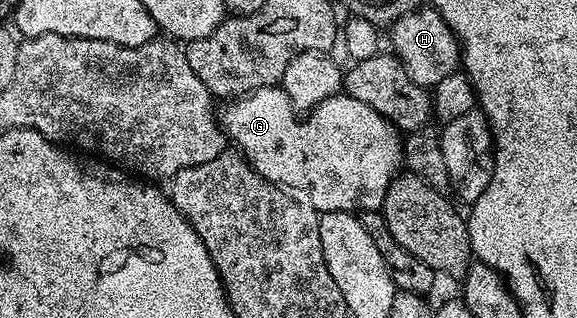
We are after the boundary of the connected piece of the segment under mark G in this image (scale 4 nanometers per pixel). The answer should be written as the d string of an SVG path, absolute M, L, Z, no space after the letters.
M278 85L251 91L223 107L226 108L220 111L222 130L250 162L250 168L261 179L297 193L319 213L381 212L390 182L403 170L403 136L398 128L351 95L339 93L328 97L310 108L302 120L298 120L299 112Z

